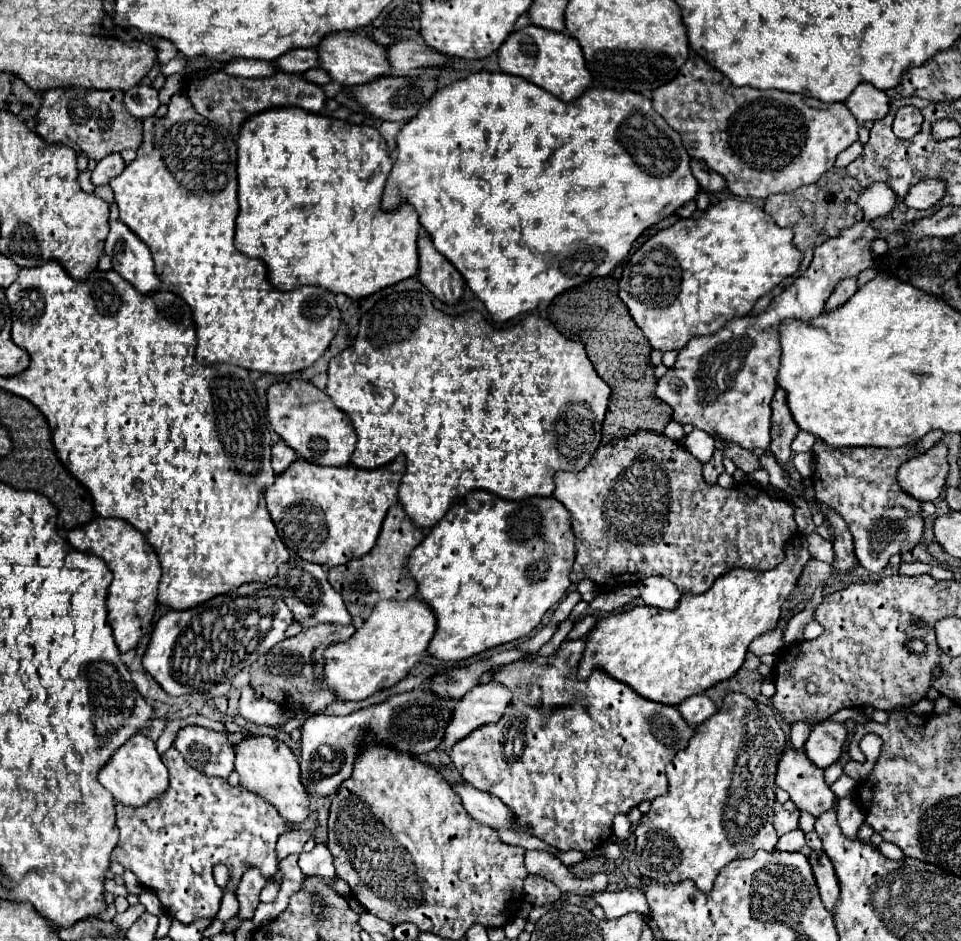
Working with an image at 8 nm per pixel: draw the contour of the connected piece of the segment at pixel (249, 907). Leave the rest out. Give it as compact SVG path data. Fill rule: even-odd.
M250 868L241 878L241 884L237 890L237 900L239 900L239 914L237 916L239 918L243 918L243 920L253 918L255 908L259 904L259 892L263 890L265 884L267 884L267 878L258 874L257 868Z

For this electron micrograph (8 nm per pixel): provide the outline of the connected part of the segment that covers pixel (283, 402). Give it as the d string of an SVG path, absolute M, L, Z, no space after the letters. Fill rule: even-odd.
M307 380L275 382L267 390L267 418L271 428L291 446L299 458L321 466L347 466L357 444L357 434L347 418L331 398L309 384Z

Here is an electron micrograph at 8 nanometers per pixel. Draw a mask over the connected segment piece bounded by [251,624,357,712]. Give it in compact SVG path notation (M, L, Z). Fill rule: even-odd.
M319 624L315 628L307 628L299 632L293 638L285 638L283 642L275 644L271 650L267 650L257 662L251 664L251 686L259 696L265 696L277 704L281 704L285 710L291 712L323 712L327 704L335 702L335 696L331 696L329 690L321 686L317 680L323 672L323 650L333 644L347 640L355 634L355 626L341 626L341 624ZM293 696L311 696L309 704L295 704ZM287 698L291 698L291 704L287 704Z

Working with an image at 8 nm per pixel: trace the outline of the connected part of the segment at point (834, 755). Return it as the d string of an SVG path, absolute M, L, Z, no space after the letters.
M835 720L819 722L819 726L813 726L805 742L805 752L811 758L811 762L815 762L815 766L827 768L839 760L847 734L849 732L843 722L835 722Z

